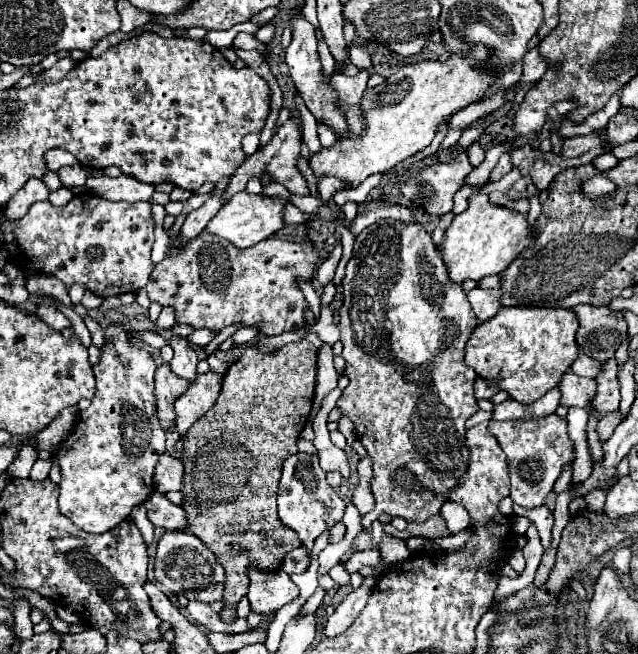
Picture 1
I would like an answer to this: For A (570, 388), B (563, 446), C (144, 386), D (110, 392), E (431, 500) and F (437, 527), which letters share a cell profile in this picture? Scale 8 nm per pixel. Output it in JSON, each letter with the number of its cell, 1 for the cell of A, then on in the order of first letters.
{"A":1,"B":2,"C":3,"D":3,"E":4,"F":5}

